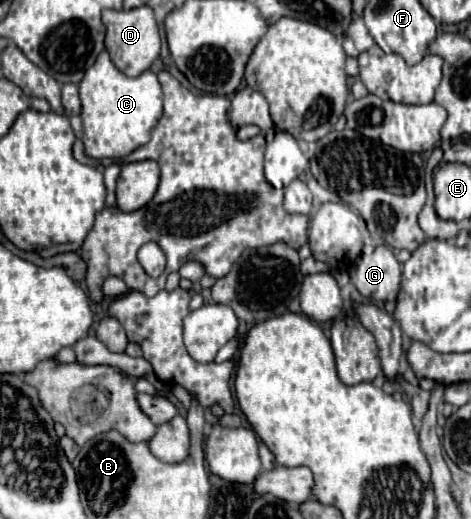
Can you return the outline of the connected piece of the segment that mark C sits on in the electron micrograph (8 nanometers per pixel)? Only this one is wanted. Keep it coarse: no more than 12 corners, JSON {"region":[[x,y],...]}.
{"region":[[102,51],[78,87],[88,157],[126,157],[162,117],[156,73]]}

